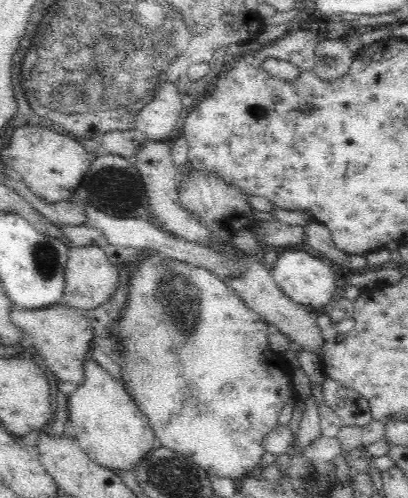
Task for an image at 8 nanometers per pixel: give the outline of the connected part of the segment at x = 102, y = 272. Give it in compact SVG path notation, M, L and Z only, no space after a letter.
M98 246L70 247L65 272L66 284L63 288L64 304L74 309L93 310L114 298L119 285L116 266Z

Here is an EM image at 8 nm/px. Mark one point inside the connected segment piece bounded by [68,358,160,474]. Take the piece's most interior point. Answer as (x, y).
(110, 428)

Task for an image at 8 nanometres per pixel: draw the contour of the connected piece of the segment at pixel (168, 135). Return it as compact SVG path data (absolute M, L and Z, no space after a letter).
M166 81L156 96L137 114L135 129L150 141L169 141L176 135L187 112L181 103L183 90Z

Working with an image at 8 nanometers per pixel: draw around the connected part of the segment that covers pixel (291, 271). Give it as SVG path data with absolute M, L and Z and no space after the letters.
M280 249L278 260L274 267L268 267L272 279L286 293L286 296L294 303L306 305L310 308L330 307L334 302L337 277L324 261L315 258L305 251L294 251L293 249Z

